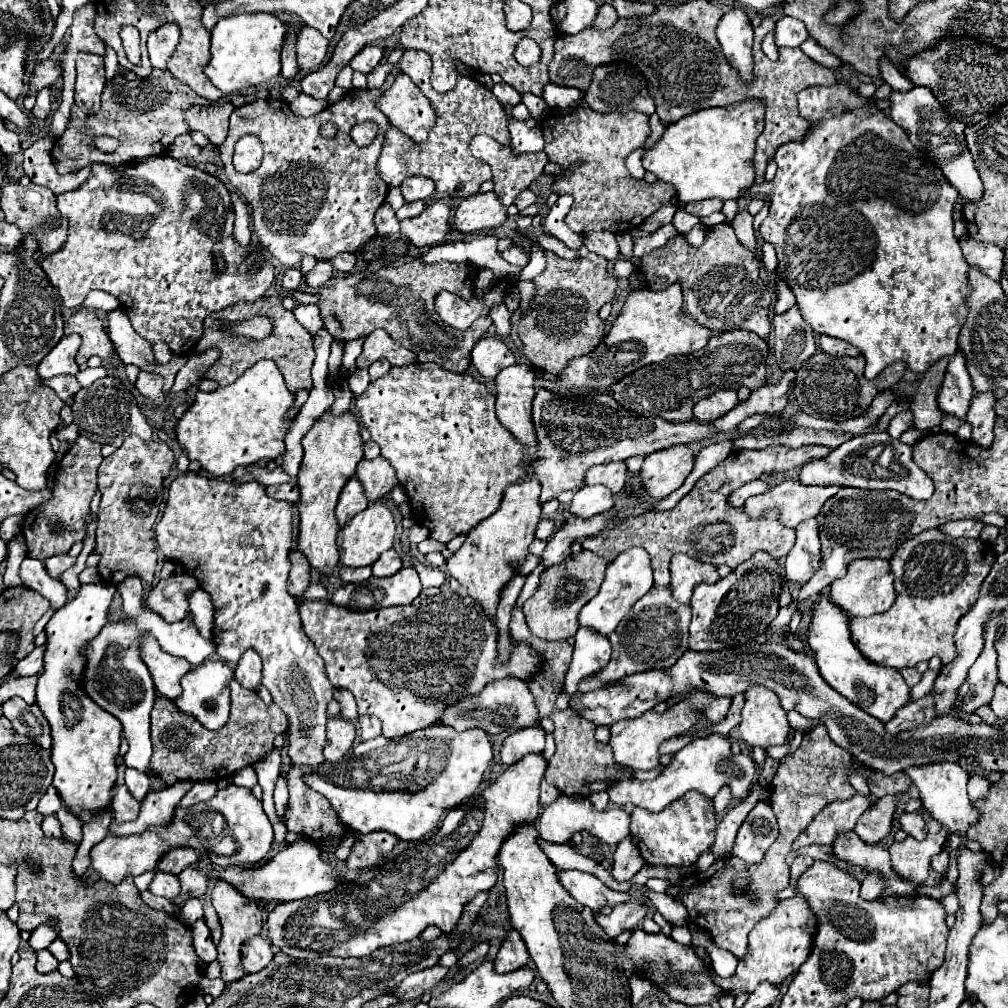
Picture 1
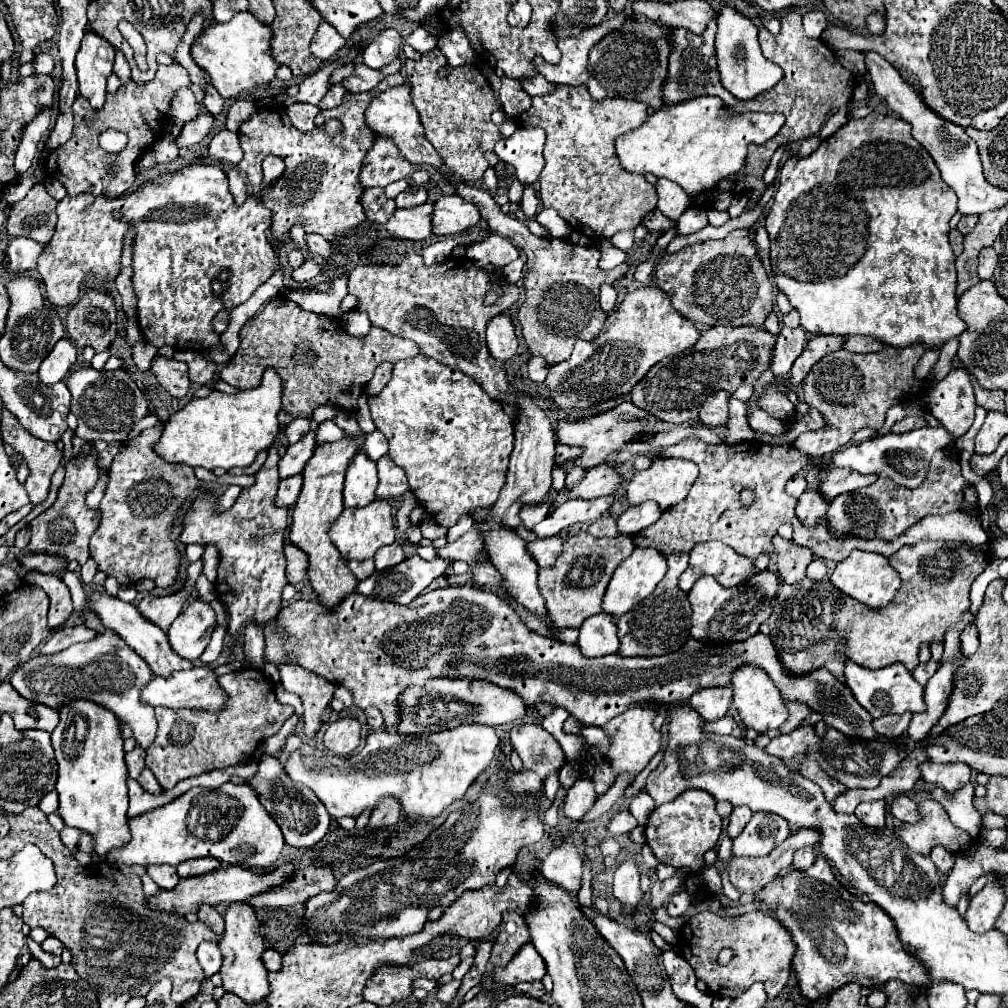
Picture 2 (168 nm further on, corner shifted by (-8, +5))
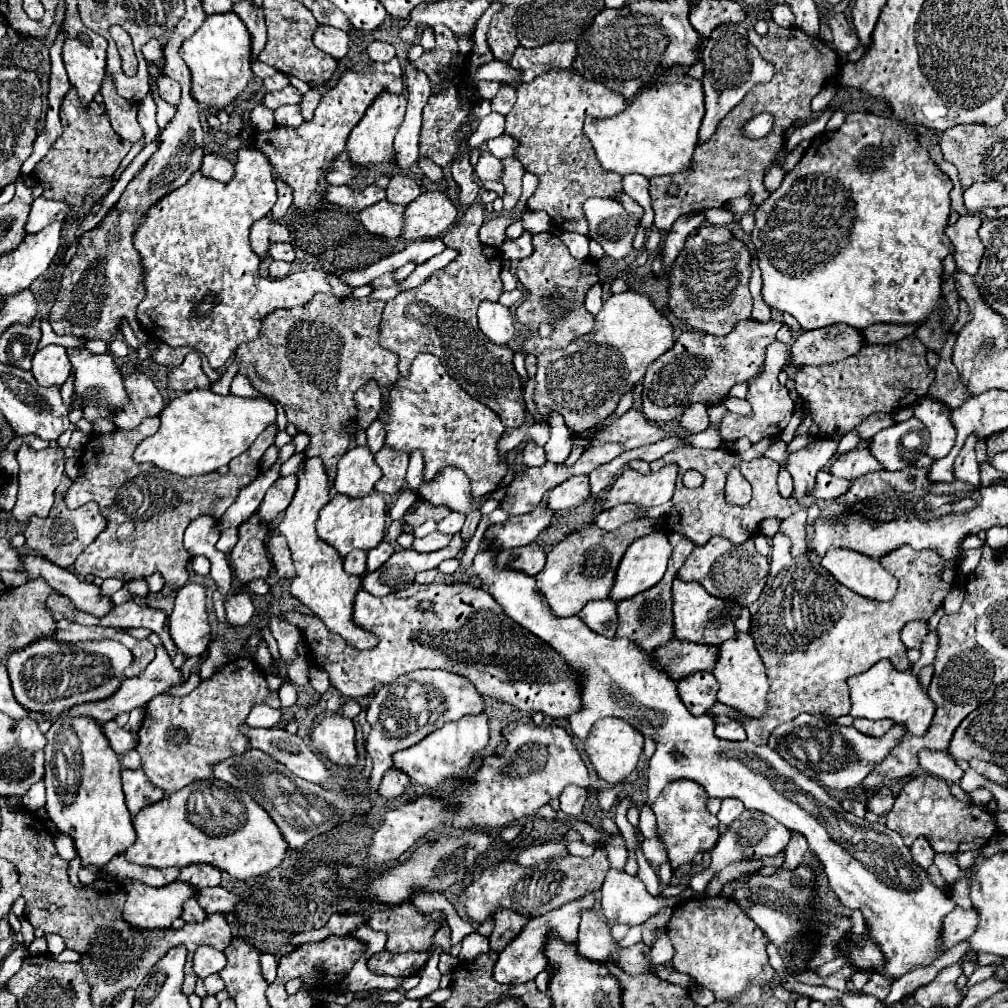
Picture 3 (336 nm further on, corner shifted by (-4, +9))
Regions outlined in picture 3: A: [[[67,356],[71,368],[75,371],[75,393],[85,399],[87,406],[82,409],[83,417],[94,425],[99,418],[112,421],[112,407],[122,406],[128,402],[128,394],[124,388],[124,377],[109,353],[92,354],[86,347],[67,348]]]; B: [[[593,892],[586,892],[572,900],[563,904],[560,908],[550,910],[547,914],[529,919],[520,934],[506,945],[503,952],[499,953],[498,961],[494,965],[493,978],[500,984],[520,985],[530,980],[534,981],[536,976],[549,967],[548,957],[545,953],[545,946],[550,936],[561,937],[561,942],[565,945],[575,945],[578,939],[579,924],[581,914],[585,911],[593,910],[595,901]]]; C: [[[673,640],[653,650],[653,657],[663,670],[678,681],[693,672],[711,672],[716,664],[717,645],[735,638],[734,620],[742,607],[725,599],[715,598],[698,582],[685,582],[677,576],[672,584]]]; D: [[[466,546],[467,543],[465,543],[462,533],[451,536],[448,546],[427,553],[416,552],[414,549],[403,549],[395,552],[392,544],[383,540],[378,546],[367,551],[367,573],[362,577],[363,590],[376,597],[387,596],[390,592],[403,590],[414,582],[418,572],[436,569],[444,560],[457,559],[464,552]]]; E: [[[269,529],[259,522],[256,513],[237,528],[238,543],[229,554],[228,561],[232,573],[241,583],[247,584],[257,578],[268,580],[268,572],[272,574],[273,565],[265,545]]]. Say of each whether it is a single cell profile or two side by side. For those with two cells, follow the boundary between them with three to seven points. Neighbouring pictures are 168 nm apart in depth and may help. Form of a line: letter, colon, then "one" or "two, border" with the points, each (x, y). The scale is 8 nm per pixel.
A: one
B: one
C: two, border (672, 640), (694, 642), (716, 645)
D: two, border (394, 551), (376, 569), (367, 572)
E: one

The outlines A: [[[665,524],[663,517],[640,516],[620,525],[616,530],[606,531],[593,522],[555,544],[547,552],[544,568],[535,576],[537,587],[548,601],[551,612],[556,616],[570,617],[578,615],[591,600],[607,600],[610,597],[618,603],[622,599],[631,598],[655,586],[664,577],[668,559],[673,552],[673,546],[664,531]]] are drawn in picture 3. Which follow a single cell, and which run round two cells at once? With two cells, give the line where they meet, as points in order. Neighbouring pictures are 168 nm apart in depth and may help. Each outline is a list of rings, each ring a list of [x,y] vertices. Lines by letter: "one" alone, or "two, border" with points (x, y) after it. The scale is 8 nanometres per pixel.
A: two, border (663, 530), (638, 537), (625, 550), (616, 568), (609, 596)

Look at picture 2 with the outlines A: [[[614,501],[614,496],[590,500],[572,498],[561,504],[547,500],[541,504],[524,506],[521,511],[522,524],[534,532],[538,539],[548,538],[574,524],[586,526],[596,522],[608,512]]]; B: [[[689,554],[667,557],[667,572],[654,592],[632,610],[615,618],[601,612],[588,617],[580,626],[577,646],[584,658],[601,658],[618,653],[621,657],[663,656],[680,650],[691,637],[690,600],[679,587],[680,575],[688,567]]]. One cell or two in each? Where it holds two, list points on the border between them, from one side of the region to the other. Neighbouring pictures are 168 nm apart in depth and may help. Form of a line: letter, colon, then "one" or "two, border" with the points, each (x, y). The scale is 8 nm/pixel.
A: two, border (554, 504), (547, 513), (547, 516), (530, 529)
B: two, border (616, 618), (614, 623), (618, 639), (617, 652)

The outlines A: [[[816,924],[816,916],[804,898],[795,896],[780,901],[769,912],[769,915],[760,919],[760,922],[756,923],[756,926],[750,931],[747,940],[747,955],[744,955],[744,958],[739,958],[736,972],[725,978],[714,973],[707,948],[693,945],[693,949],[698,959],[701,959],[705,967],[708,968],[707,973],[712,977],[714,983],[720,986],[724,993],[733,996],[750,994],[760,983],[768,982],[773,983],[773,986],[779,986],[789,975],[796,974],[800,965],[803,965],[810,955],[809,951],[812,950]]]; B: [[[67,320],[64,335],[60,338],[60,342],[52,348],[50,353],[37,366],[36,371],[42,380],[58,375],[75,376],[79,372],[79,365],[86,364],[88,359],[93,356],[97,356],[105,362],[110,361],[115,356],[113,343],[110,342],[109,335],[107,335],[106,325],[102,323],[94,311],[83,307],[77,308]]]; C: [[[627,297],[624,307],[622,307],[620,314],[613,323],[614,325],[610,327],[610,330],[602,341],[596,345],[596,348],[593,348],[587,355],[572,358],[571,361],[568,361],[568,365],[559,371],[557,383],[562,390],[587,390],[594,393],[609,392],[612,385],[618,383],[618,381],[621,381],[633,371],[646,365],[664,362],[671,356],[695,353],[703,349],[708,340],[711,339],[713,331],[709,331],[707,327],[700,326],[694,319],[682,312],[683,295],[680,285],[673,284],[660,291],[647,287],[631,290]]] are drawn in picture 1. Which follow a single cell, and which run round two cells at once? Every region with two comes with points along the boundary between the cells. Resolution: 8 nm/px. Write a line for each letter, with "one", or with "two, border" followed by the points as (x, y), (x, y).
A: one
B: two, border (64, 334), (74, 333), (80, 338), (80, 343), (74, 357), (78, 366)
C: one

